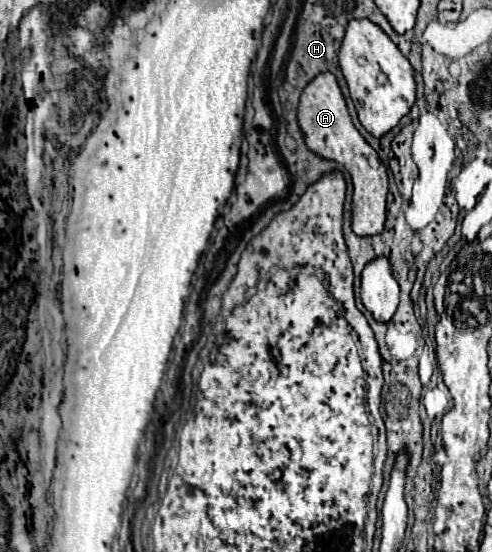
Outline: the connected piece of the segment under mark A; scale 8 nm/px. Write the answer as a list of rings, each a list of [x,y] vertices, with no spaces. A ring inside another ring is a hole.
[[[331,73],[317,75],[301,93],[297,121],[305,137],[305,145],[319,157],[337,161],[343,165],[353,179],[353,223],[351,229],[355,235],[377,235],[385,229],[385,199],[387,199],[387,169],[379,161],[375,149],[359,135],[351,123],[347,103],[343,93]]]

